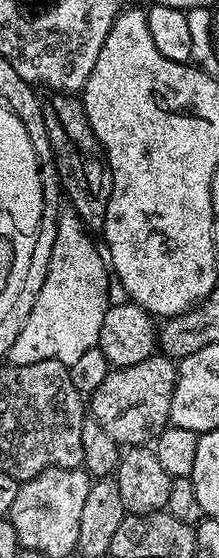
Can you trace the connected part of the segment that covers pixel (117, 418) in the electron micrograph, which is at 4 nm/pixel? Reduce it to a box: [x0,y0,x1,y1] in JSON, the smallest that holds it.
[89,355,179,447]

